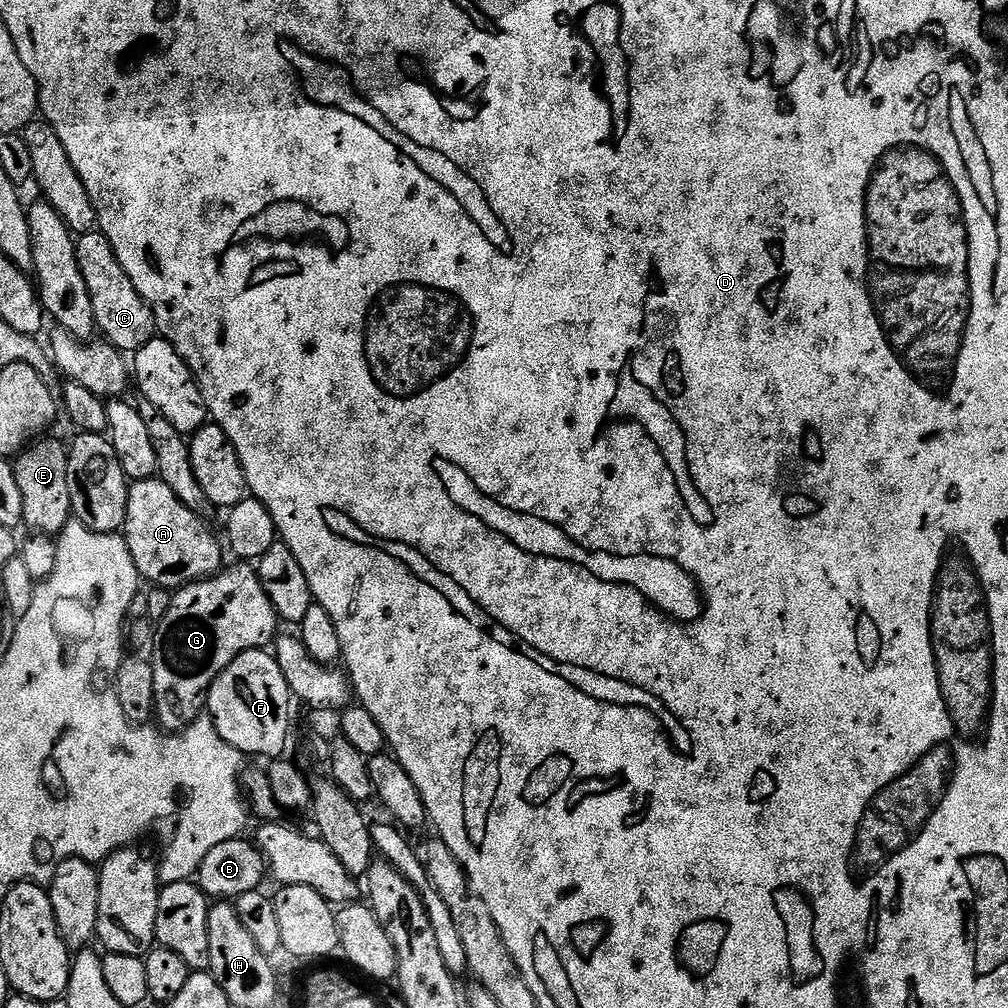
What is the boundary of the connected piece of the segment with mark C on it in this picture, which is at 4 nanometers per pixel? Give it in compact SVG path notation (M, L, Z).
M93 230L83 233L75 243L78 268L86 280L99 335L125 354L135 354L139 348L146 346L146 342L157 339L158 329L152 306L145 302L142 294L138 294L134 282L130 282L130 274L122 270L116 251L106 237L99 230Z

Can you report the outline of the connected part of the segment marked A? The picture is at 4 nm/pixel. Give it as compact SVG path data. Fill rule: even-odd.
M159 478L133 480L128 485L128 505L126 506L126 522L122 535L130 550L130 558L134 558L134 566L140 571L149 585L169 590L179 590L186 584L195 584L198 580L207 580L221 571L225 563L224 552L220 549L222 540L208 529L209 521L193 510L187 509L179 501L173 490Z

